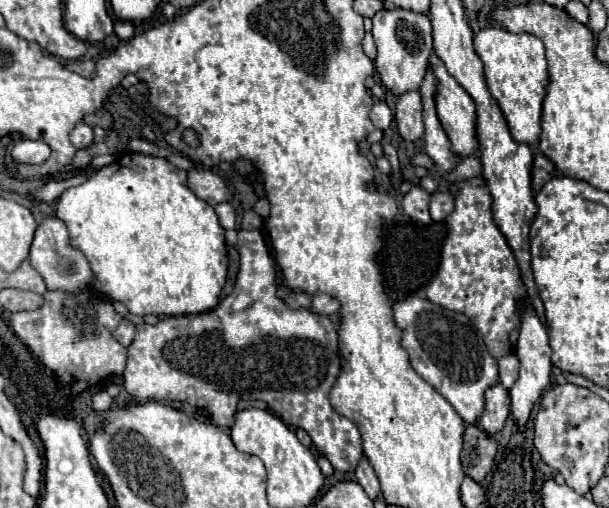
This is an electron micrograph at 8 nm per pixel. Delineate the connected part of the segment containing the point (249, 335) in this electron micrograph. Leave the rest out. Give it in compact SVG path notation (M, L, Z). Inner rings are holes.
M258 230L238 232L238 252L240 270L234 292L226 296L216 310L190 314L190 316L168 316L158 324L138 326L138 336L128 348L128 364L124 370L124 388L138 400L176 400L188 402L198 408L206 408L212 420L220 428L230 428L236 416L236 406L240 400L262 400L268 408L290 428L302 428L310 434L314 446L326 454L330 464L338 472L354 472L362 458L360 432L354 422L340 416L328 402L328 392L334 386L340 372L338 358L338 332L328 316L318 316L310 310L290 310L276 296L276 268L274 260L266 248L266 242ZM246 292L252 304L246 310L234 312L234 298ZM258 342L258 352L248 352L252 344Z

